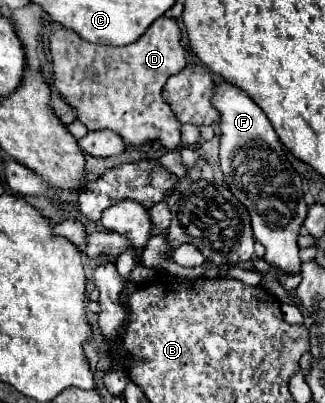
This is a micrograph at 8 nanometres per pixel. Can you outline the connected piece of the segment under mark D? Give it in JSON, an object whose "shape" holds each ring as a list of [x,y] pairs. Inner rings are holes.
{"shape":[[[156,19],[152,27],[136,43],[126,47],[94,45],[84,41],[70,29],[58,29],[50,35],[50,53],[54,87],[60,93],[60,97],[66,103],[70,103],[70,107],[74,105],[78,121],[84,123],[88,129],[110,129],[122,137],[126,147],[142,145],[154,139],[160,139],[166,149],[176,149],[180,145],[180,121],[174,117],[168,103],[164,103],[160,97],[166,79],[186,67],[186,51],[180,45],[180,29],[174,19]]]}

